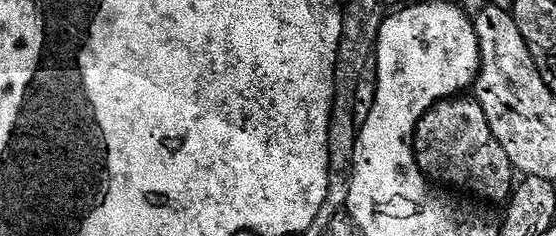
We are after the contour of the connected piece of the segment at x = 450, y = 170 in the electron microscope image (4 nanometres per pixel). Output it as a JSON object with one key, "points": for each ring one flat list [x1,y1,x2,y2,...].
{"points":[[470,96,447,98,444,102,436,103,422,117,414,133,414,159,418,161,418,167,431,182,454,192,463,190,466,193,463,195,474,200,483,198,486,202,501,202,502,204,511,197,516,187,516,171,508,152,504,150,500,140,496,140,488,124,488,116,484,116,482,105]]}

